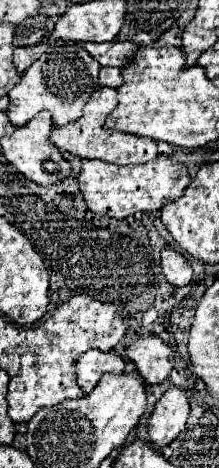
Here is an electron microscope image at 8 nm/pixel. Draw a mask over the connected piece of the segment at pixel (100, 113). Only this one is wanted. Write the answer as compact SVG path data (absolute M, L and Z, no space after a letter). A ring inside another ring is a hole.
M108 87L98 89L92 95L92 99L84 105L84 115L74 123L68 123L64 127L54 127L50 133L50 141L62 153L70 153L80 159L100 159L114 165L136 165L136 163L148 163L156 159L156 141L104 129L104 119L116 107L116 103L118 103L116 89L108 89Z

